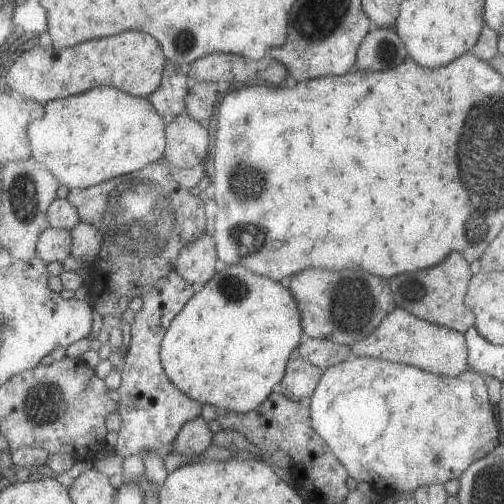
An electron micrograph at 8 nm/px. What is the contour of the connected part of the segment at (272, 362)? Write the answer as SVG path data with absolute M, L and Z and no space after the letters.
M226 265L174 317L161 340L161 363L168 378L192 400L213 404L218 410L247 413L258 408L284 378L293 350L303 341L301 312L292 292L280 281L253 273L240 265Z

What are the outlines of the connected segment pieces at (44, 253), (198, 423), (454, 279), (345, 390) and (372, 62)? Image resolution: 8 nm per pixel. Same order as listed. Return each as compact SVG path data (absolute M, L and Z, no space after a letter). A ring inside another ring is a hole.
M50 227L38 245L39 257L48 264L56 261L63 263L73 255L74 235L70 229Z
M199 416L187 422L175 436L171 450L182 457L191 457L191 460L199 459L200 454L213 444L213 434L206 420Z
M458 252L432 268L402 273L389 280L398 307L425 321L464 333L475 323L475 314L466 306L465 296L473 277L470 264Z
M356 357L353 361L344 361L322 371L318 386L311 396L311 425L319 437L325 440L332 449L334 456L346 467L349 476L358 483L368 482L373 494L378 495L380 499L396 492L408 494L426 485L443 485L446 481L458 479L475 460L485 457L500 444L498 442L499 424L496 422L492 404L488 399L487 379L482 373L476 371L468 370L457 377L445 377L410 365L393 363L376 357Z
M373 27L359 46L355 69L370 72L390 70L408 56L404 42L394 27Z

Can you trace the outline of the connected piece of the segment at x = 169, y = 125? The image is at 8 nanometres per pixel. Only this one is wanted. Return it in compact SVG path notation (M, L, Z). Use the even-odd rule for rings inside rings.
M188 114L168 120L165 125L164 161L182 170L203 164L210 148L206 129L205 124L196 122Z

